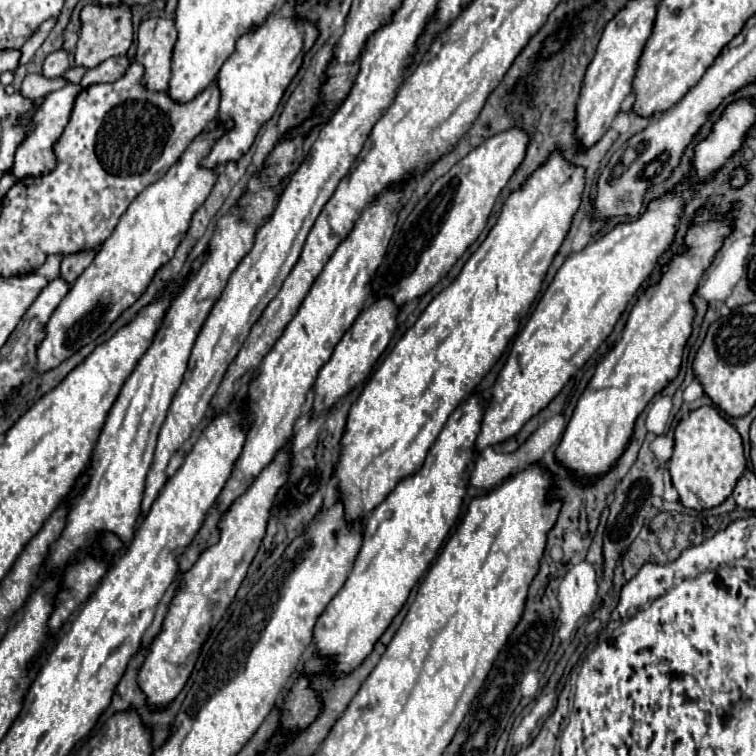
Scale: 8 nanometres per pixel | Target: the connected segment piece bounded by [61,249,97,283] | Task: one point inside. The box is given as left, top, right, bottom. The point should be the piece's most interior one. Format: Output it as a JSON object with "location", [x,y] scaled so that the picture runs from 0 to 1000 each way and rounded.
{"location":[97,351]}

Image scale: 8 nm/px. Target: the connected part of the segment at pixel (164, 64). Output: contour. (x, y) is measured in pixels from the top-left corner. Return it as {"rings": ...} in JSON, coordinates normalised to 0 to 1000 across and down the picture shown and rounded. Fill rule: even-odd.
{"rings":[[[202,22],[187,30],[179,81],[192,86],[192,110],[200,120],[221,120],[226,104],[226,73],[234,54],[229,25]]]}

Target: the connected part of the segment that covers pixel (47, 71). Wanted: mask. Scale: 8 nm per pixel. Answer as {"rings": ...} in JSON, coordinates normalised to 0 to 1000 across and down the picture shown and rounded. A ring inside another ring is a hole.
{"rings":[[[78,65],[62,73],[62,78],[57,81],[57,102],[62,104],[73,104],[78,99],[83,99],[91,91],[91,67]]]}

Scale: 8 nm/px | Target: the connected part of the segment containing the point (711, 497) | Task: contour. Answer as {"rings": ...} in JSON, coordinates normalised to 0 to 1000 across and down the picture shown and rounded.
{"rings":[[[925,538],[919,544],[914,544],[914,549],[896,562],[893,597],[885,610],[885,626],[890,634],[890,644],[898,649],[901,665],[906,671],[930,676],[930,673],[943,673],[943,671],[954,668],[970,652],[970,647],[972,647],[975,636],[983,631],[985,620],[988,620],[988,607],[985,607],[985,597],[983,597],[983,581],[978,575],[978,570],[946,538]]]}

